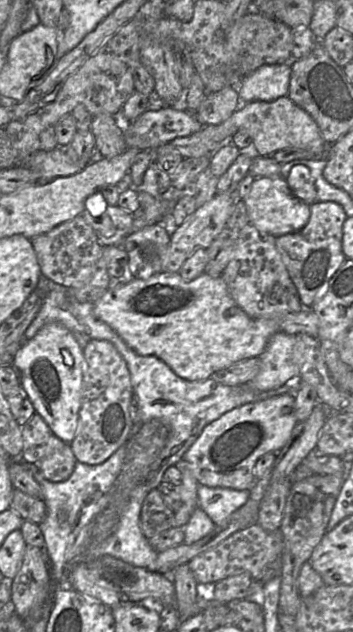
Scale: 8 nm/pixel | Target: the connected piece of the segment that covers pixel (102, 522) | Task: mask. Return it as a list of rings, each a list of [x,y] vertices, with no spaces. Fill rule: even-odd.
[[[41,273],[34,291],[42,298],[42,306],[25,331],[24,341],[33,338],[44,325],[58,322],[70,330],[82,349],[94,339],[111,342],[127,363],[133,395],[138,397],[140,404],[139,420],[133,424],[122,446],[104,463],[89,465],[77,461],[72,475],[63,482],[51,482],[43,477],[37,464],[27,464],[43,491],[47,507],[46,518],[39,526],[46,544],[55,591],[55,586],[67,579],[76,564],[102,555],[111,555],[144,568],[153,564],[159,552],[144,536],[140,515],[146,496],[160,485],[166,469],[176,465],[203,429],[226,412],[294,392],[295,388],[290,384],[258,392],[247,385],[228,386],[211,378],[185,380],[158,357],[136,353],[108,324],[97,318],[94,303],[79,302],[71,295],[69,287],[59,285]]]

